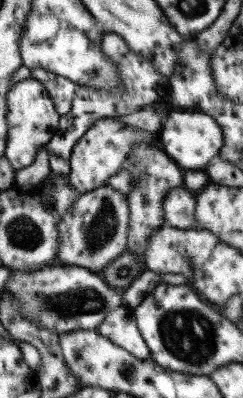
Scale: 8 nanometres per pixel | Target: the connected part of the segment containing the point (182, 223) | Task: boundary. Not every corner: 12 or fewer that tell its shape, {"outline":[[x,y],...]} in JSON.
{"outline":[[182,186],[162,200],[164,222],[194,228],[195,192]]}

